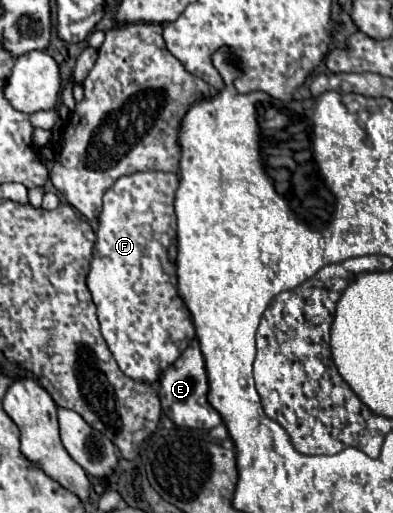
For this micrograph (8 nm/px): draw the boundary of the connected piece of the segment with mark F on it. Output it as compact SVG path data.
M146 171L120 177L104 193L104 209L98 215L100 225L96 231L90 273L86 279L86 285L98 309L102 337L106 339L110 353L114 355L124 375L144 383L156 383L160 375L176 363L176 359L186 351L186 347L196 337L190 313L182 299L178 297L176 269L168 261L168 247L172 243L172 237L176 235L174 191L176 191L176 173Z

